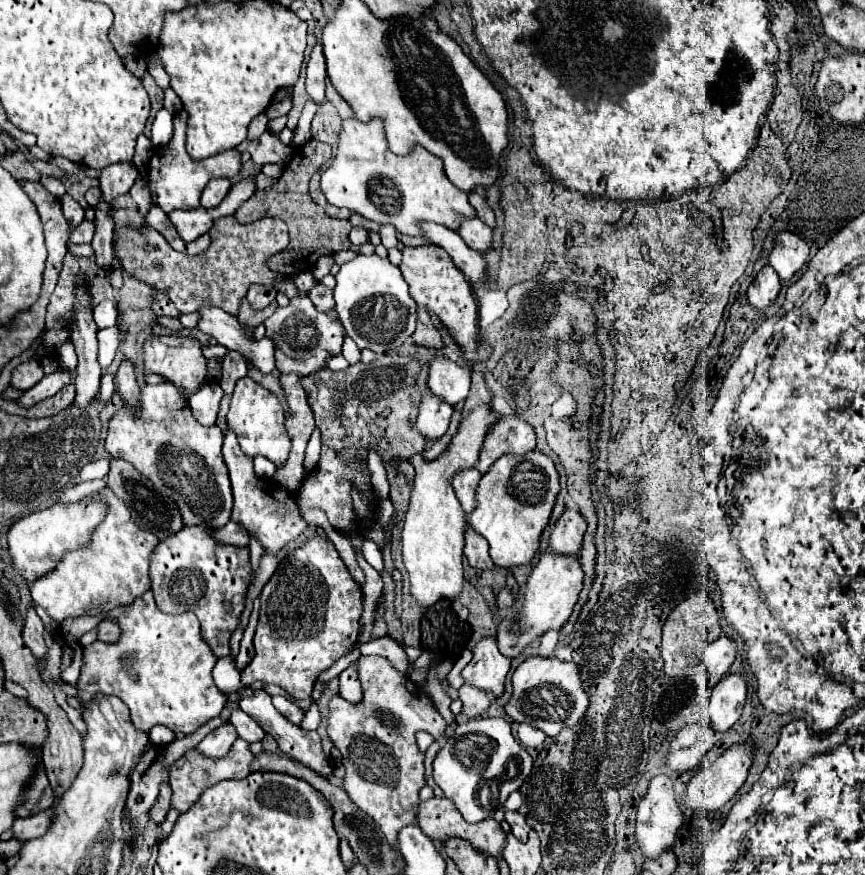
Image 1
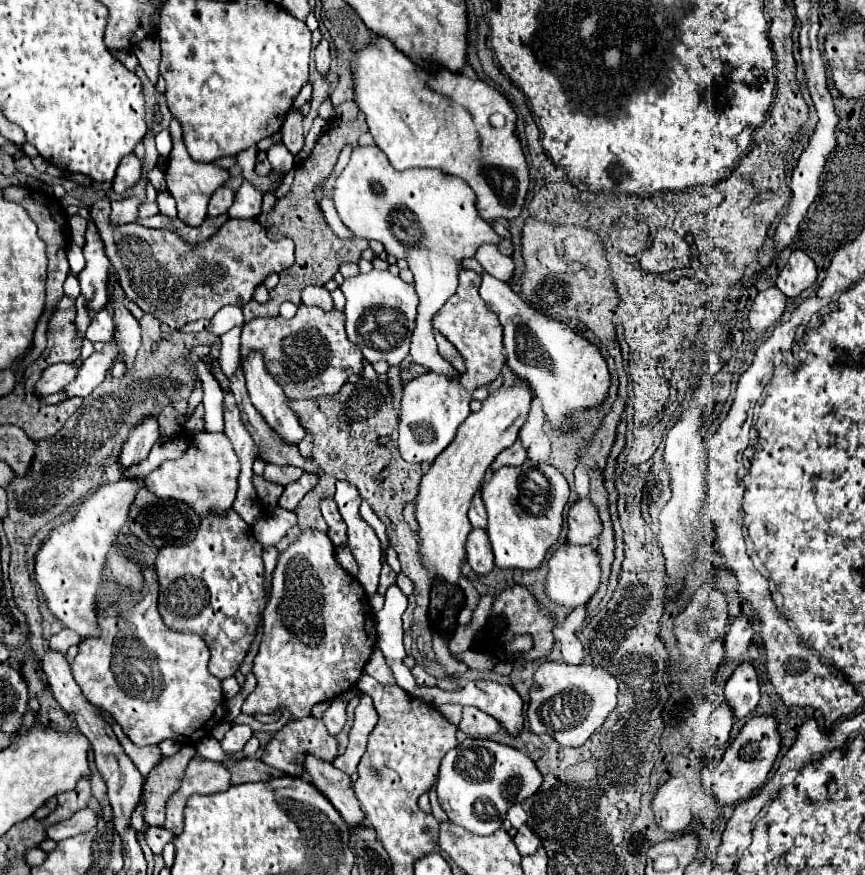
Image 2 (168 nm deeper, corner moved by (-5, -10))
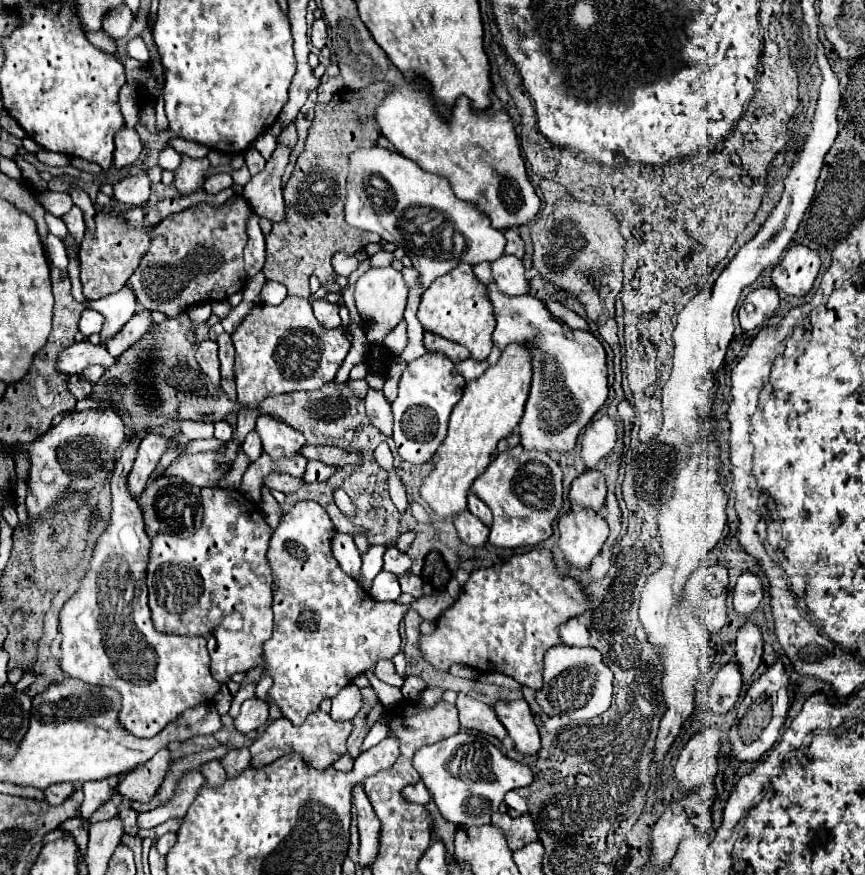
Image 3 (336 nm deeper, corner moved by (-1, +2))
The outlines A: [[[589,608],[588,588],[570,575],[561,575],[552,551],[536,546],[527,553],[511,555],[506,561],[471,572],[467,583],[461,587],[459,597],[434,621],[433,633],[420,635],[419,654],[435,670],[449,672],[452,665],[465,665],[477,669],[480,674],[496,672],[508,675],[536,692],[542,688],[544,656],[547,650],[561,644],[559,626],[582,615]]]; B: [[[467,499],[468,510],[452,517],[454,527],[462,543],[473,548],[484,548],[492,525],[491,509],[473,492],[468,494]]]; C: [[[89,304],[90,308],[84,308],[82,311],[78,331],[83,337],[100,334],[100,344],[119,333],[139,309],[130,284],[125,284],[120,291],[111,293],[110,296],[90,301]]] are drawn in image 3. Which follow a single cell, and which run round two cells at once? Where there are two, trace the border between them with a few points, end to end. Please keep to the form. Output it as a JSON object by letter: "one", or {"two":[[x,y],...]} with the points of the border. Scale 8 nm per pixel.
{"A":"one","B":{"two":[[467,510],[478,518],[489,528]]},"C":{"two":[[90,308],[96,310],[103,318],[100,333]]}}

